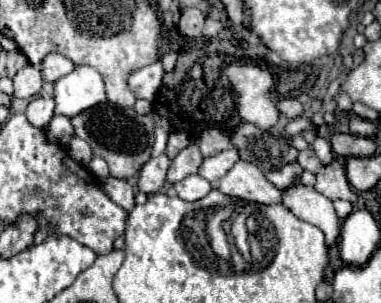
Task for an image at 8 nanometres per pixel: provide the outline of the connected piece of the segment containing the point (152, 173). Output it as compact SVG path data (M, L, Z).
M161 154L157 158L151 158L139 172L139 190L145 194L155 194L163 188L167 178L167 168L171 166L171 158L167 154Z

